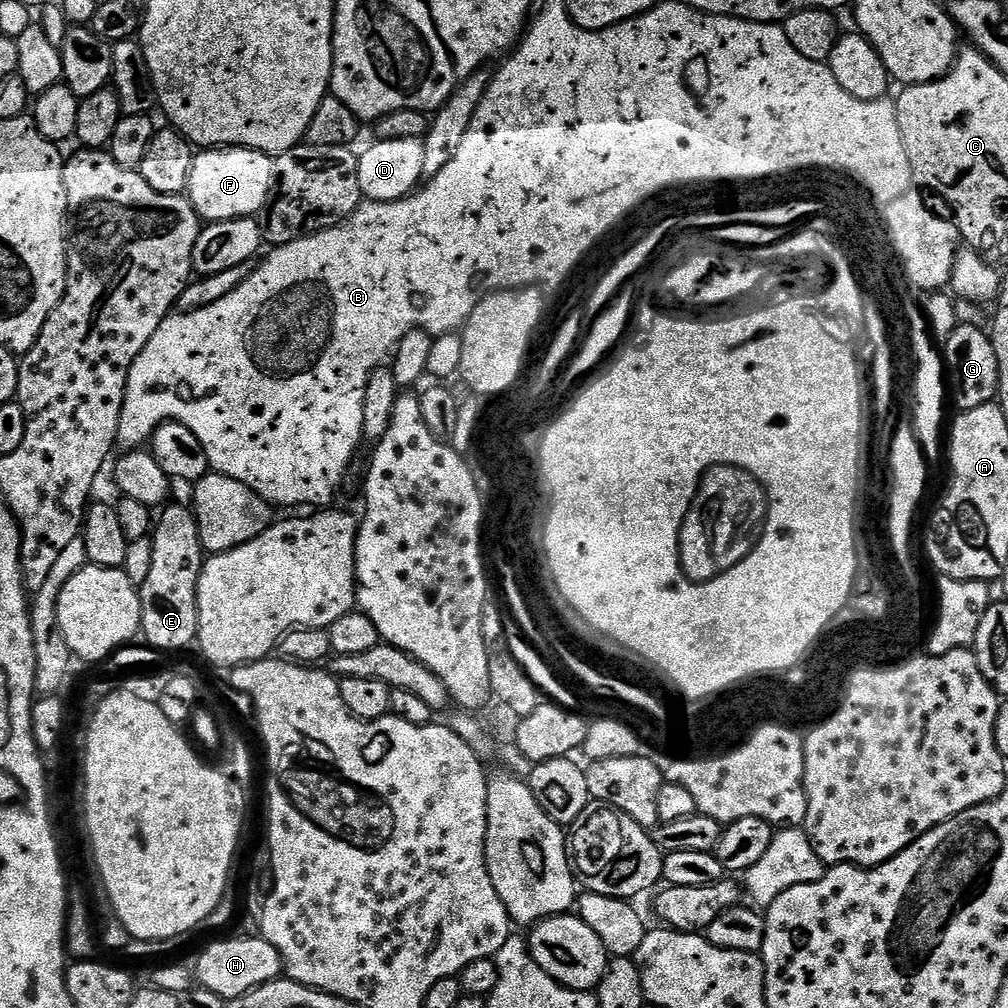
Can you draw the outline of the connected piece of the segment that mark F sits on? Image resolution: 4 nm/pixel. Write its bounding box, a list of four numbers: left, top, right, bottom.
[186,146,273,221]

